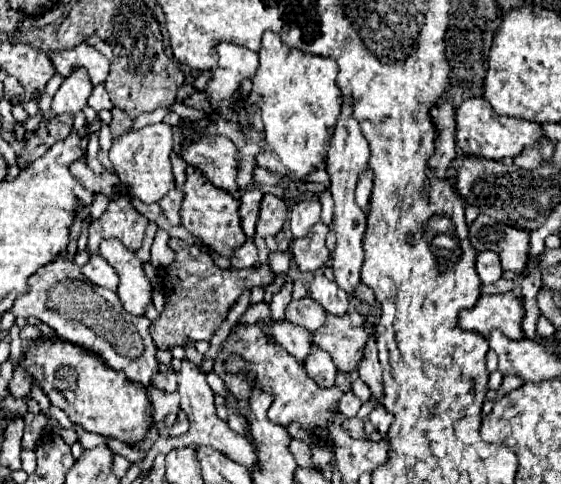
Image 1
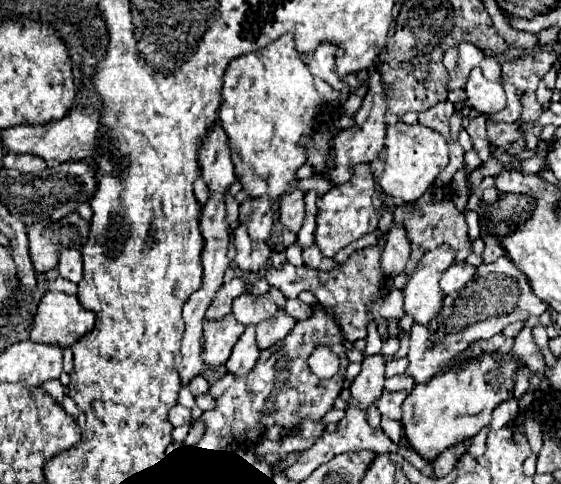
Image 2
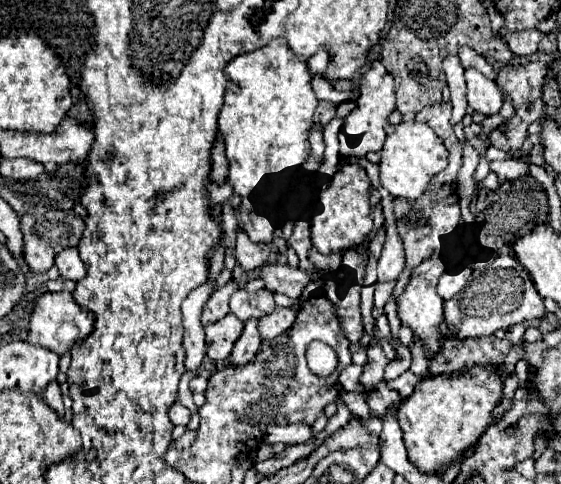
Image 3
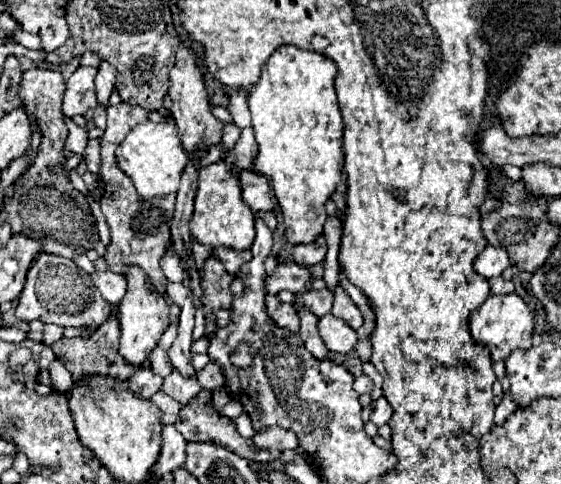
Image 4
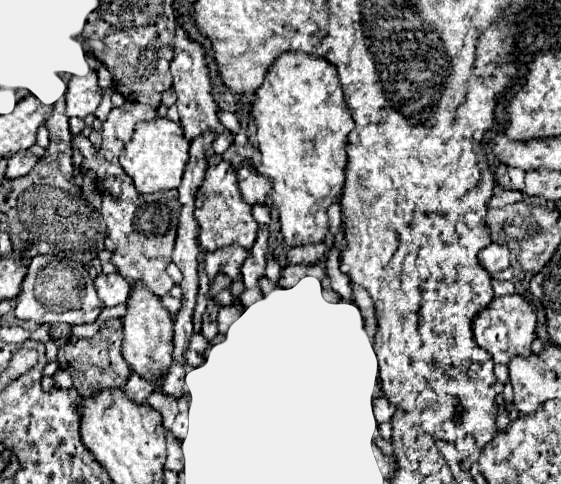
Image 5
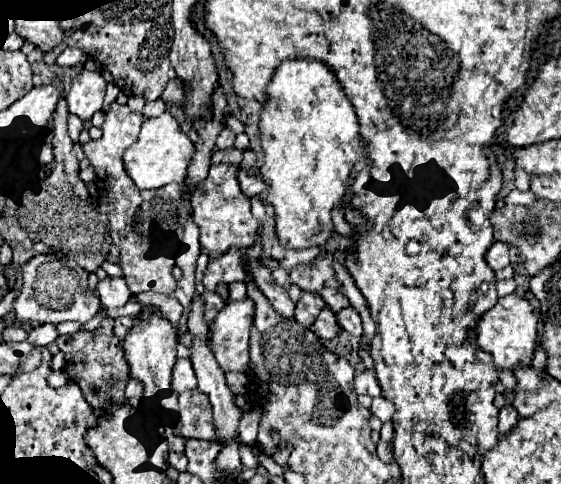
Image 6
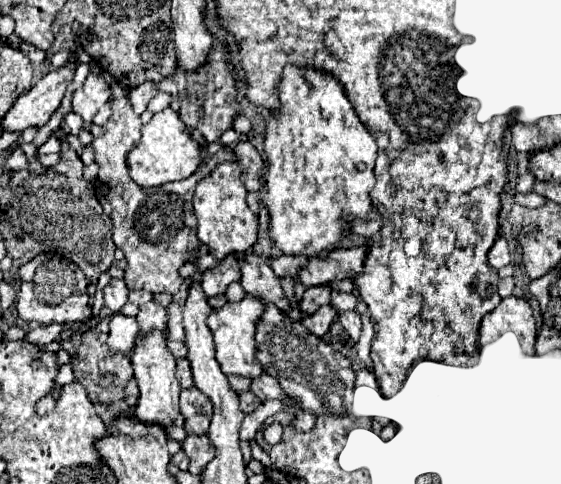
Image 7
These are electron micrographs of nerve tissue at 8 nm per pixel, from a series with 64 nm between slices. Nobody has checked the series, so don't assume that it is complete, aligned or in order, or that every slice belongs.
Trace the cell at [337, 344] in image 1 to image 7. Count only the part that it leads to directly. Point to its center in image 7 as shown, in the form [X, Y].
[320, 324]

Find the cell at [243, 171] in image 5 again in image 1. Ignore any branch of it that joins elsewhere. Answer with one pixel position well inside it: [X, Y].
[274, 212]

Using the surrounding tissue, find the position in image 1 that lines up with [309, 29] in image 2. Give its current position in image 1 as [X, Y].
[251, 29]

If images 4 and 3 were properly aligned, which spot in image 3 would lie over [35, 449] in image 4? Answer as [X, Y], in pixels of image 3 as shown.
[525, 449]

